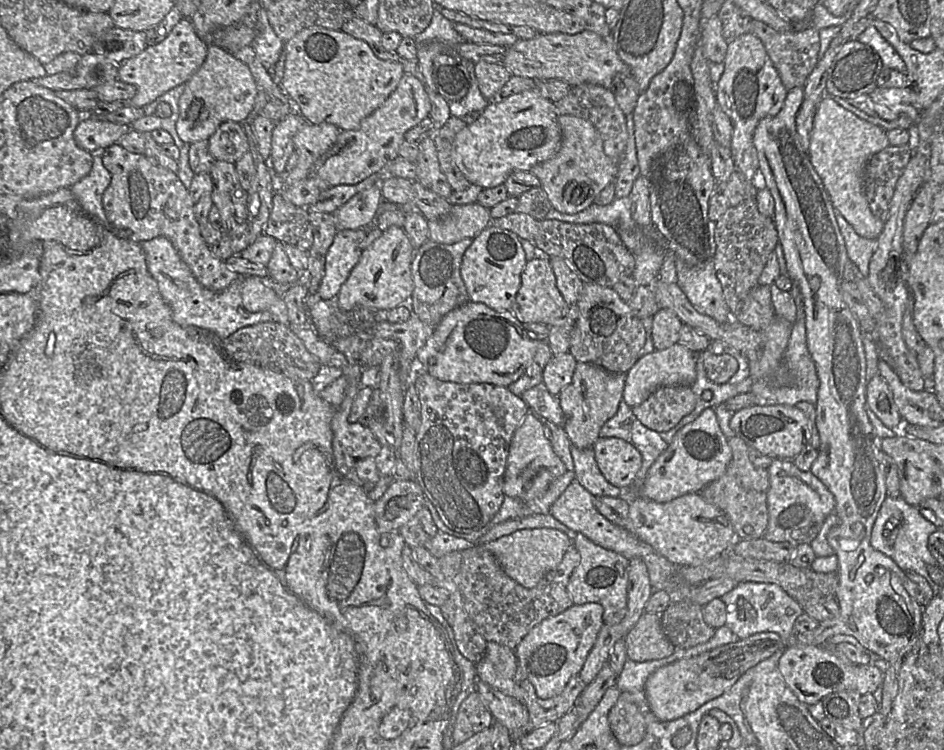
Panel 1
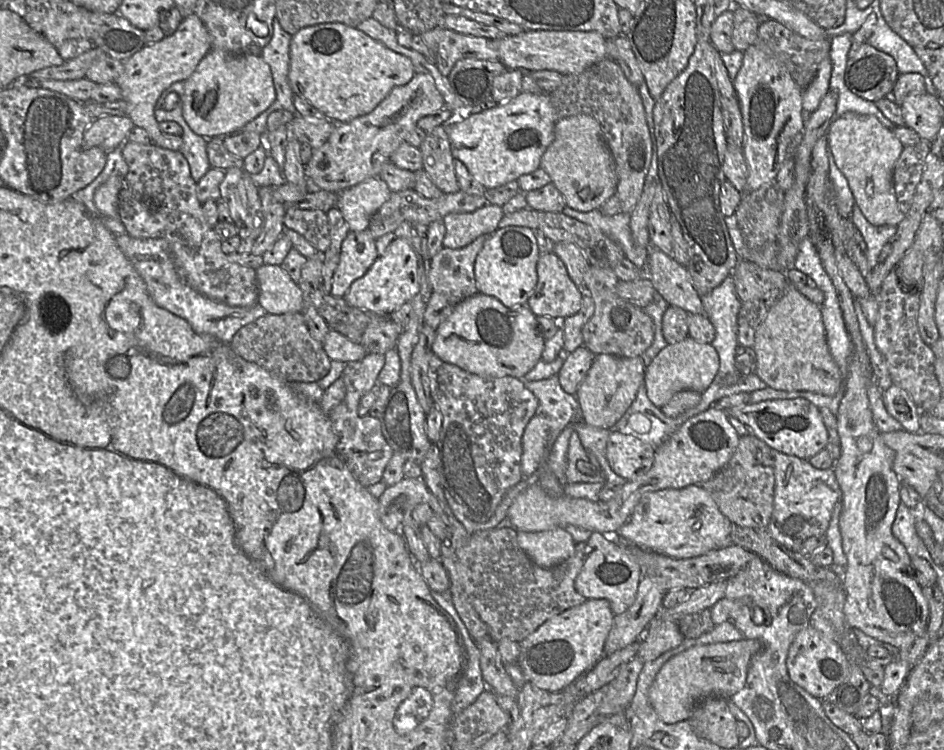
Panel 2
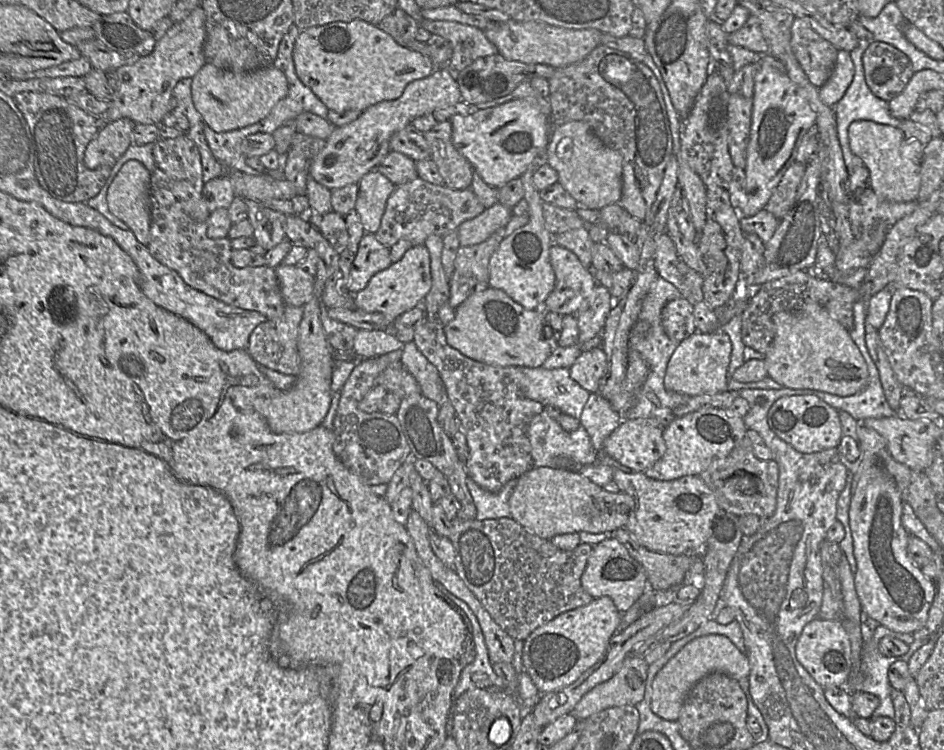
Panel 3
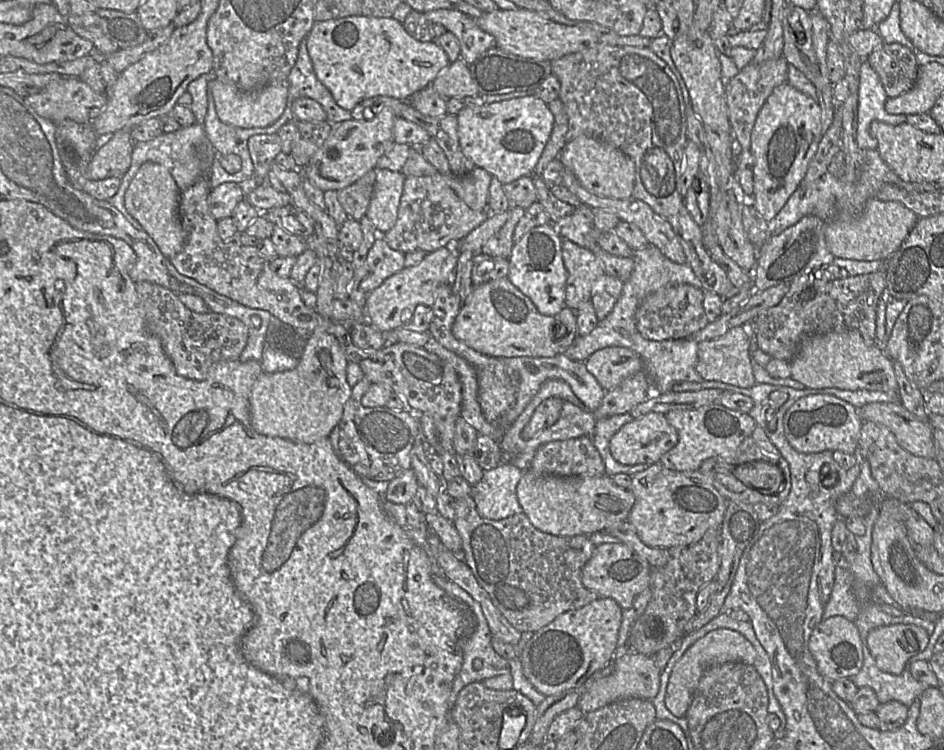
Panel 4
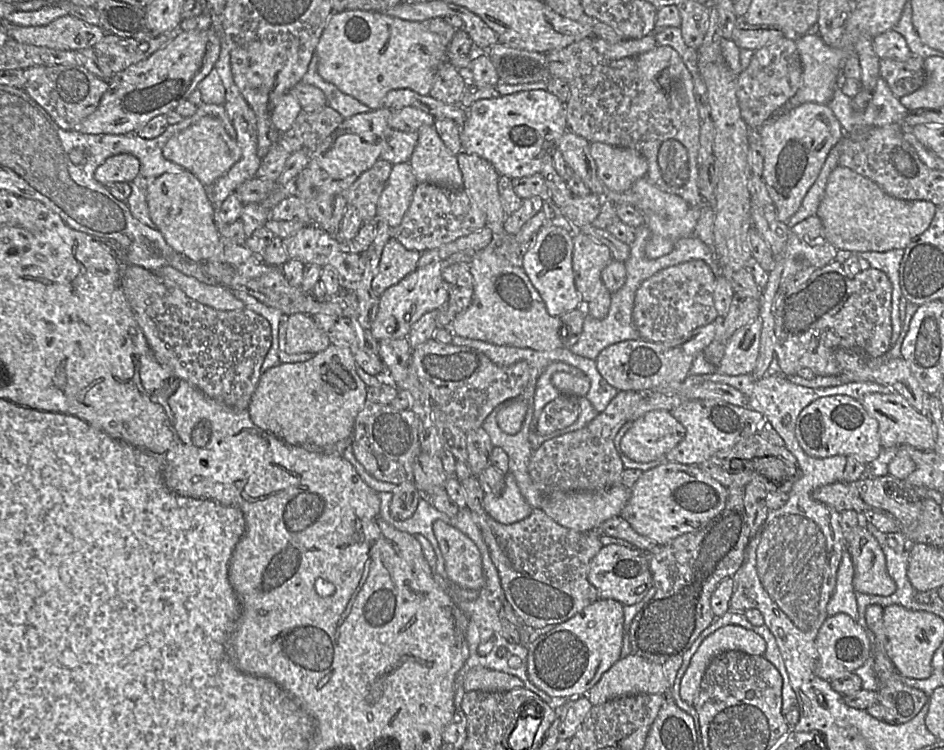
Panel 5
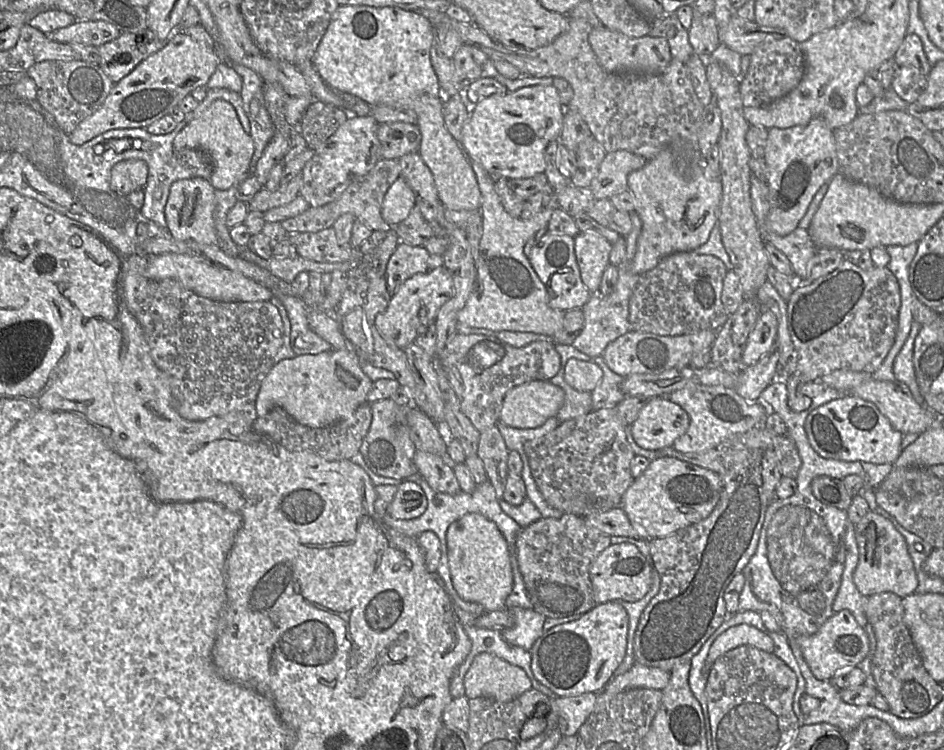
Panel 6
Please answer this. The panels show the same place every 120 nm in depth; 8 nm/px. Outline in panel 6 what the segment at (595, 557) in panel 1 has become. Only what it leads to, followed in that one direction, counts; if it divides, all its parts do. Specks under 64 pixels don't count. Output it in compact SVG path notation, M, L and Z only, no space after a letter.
M629 543L611 544L595 558L589 570L595 603L639 601L651 587L651 570L651 565L635 545Z

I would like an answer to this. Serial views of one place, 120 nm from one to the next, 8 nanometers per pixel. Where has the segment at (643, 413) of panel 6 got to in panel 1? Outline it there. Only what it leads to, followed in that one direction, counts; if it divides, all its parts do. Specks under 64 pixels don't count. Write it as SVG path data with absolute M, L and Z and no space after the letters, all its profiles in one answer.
M602 437L592 446L600 472L612 485L623 488L634 481L642 455L631 443L616 437Z

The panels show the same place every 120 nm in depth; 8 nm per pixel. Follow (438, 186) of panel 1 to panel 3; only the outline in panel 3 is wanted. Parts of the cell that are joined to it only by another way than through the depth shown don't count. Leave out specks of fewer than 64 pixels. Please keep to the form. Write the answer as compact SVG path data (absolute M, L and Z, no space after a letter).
M450 120L437 122L432 129L422 134L431 150L430 158L442 176L442 184L454 190L468 189L475 171L452 143Z

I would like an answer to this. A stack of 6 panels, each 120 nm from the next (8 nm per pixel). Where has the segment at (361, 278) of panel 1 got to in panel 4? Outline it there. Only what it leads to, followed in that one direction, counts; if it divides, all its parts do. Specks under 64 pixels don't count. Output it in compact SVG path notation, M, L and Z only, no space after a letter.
M454 243L428 253L418 265L405 267L387 278L366 296L364 310L367 322L384 333L403 328L417 306L432 306L439 288L447 283L451 286L451 273L457 265L459 255L459 244Z

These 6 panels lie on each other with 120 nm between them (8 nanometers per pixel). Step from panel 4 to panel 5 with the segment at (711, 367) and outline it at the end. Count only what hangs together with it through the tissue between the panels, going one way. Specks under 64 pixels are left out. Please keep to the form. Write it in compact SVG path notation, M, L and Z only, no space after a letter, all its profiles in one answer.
M756 317L737 330L729 339L716 371L722 374L751 375L760 351L762 320Z

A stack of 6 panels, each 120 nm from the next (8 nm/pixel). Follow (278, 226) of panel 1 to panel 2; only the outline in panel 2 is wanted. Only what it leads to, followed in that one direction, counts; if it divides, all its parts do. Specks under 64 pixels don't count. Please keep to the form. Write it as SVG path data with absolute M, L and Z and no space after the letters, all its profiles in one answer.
M288 207L284 216L285 229L301 234L318 252L325 253L331 244L327 213Z

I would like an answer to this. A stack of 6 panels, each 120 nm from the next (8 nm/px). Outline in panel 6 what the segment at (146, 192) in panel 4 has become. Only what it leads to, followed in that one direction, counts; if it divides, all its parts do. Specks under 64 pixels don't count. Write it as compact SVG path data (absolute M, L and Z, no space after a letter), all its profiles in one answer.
M192 177L175 181L169 191L164 208L166 230L178 241L192 240L197 243L218 245L215 228L215 189L208 180Z

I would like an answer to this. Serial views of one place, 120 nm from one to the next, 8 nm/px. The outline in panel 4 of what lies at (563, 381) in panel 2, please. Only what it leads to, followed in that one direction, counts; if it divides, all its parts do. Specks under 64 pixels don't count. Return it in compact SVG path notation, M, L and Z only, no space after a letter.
M621 346L597 350L584 362L587 370L606 391L612 390L623 380L643 371L640 356L635 351Z

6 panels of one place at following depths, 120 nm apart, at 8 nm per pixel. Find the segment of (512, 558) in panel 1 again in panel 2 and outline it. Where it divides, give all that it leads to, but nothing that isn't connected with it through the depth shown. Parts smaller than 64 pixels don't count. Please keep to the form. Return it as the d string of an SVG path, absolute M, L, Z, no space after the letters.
M554 528L540 532L518 531L519 547L539 567L554 567L569 557L575 551L573 537L564 528Z

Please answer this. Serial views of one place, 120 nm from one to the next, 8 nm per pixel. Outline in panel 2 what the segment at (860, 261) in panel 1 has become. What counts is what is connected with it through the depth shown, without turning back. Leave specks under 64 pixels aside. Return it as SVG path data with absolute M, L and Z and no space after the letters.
M857 205L851 210L850 217L855 227L860 231L866 244L866 260L869 269L873 269L884 246L897 232L897 226L874 226L864 216Z

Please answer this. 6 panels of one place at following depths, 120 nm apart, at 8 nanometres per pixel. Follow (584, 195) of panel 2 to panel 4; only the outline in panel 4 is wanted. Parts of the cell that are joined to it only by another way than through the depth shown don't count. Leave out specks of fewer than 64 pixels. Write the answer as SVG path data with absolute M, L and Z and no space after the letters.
M580 135L564 145L557 158L590 192L617 199L631 197L635 182L635 164L613 145L588 135Z

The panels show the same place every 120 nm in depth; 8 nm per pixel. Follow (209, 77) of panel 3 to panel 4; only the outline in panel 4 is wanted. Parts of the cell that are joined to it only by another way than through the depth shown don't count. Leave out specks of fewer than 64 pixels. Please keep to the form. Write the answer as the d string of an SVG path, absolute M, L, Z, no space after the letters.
M210 78L207 89L208 99L211 95L221 122L247 129L270 126L281 117L287 106L289 83L288 80L282 80L252 92L245 92L217 78Z

